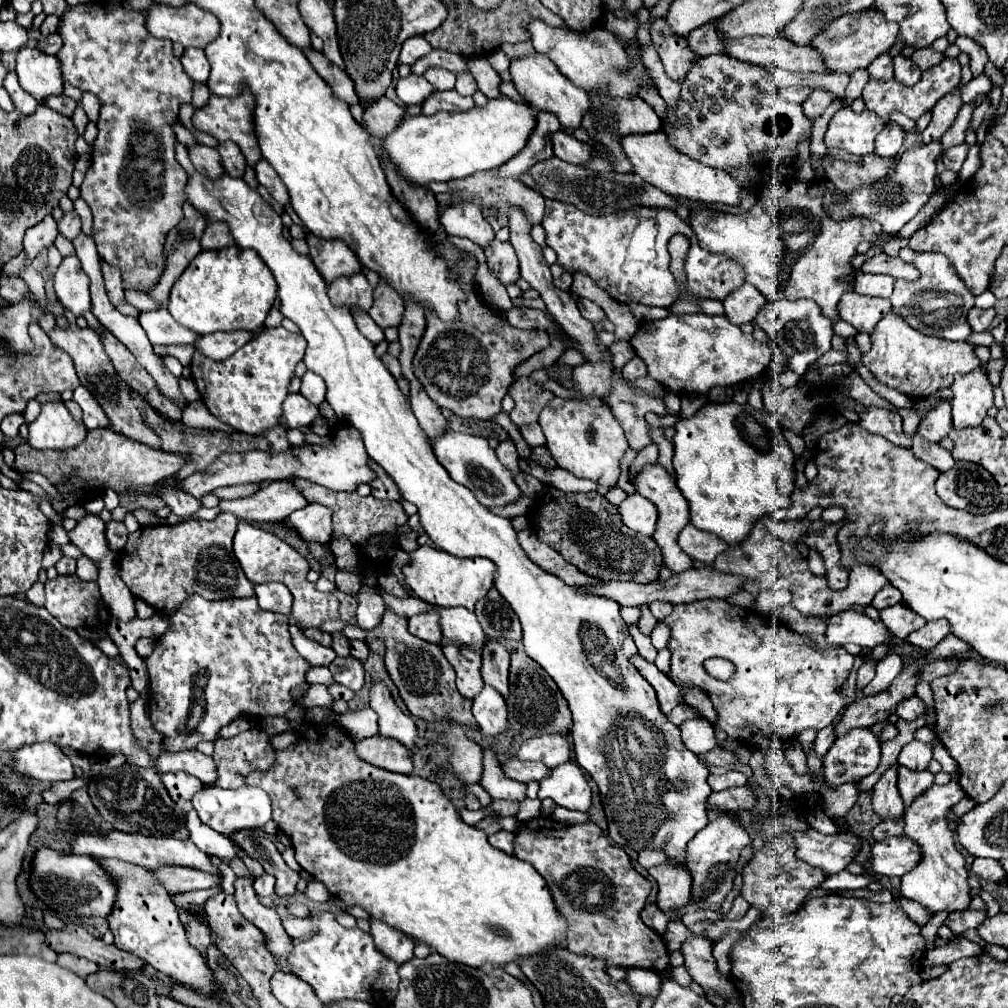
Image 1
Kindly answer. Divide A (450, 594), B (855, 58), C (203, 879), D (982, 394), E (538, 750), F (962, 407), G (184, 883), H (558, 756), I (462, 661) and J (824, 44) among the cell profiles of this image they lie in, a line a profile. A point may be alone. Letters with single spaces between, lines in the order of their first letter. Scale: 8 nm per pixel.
A
B J
C G
D F
E H
I

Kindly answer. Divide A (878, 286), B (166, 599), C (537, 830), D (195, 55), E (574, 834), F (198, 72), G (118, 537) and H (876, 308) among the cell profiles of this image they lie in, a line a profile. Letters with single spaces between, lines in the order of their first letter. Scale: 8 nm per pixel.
A
B
C E
D F
G
H

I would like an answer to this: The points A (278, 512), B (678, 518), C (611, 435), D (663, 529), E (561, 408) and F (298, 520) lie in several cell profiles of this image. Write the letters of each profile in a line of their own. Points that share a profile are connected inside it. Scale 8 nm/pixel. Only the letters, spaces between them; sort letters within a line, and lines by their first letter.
A
B D
C E
F

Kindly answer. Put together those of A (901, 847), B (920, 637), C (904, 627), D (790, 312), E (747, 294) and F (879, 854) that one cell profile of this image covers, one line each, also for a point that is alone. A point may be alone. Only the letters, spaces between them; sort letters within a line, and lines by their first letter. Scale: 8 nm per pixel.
A F
B
C
D
E

